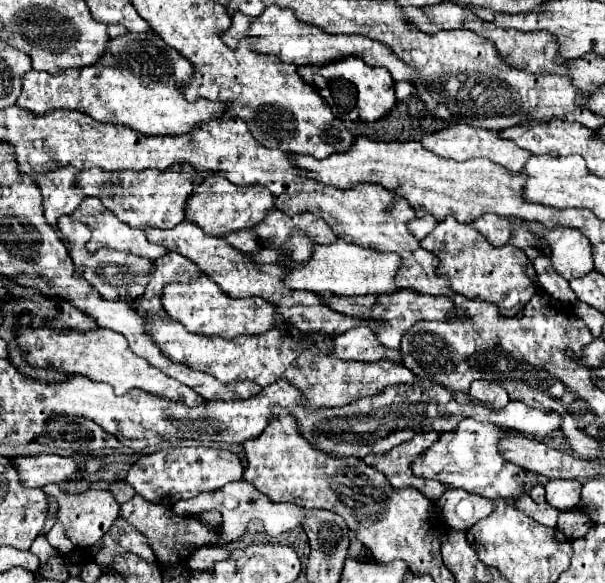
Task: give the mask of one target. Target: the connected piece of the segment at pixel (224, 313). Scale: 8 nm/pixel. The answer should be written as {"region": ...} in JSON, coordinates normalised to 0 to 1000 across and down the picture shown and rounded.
{"region":[[[340,472],[324,485],[281,485],[271,492],[268,523],[278,533],[278,540],[291,551],[298,551],[311,568],[331,571],[331,575],[364,575],[370,581],[387,581],[393,575],[423,575],[436,571],[450,561],[466,561],[469,544],[463,540],[460,527],[446,516],[436,516],[430,509],[410,509],[410,513],[387,513],[374,506],[350,479]]]}

